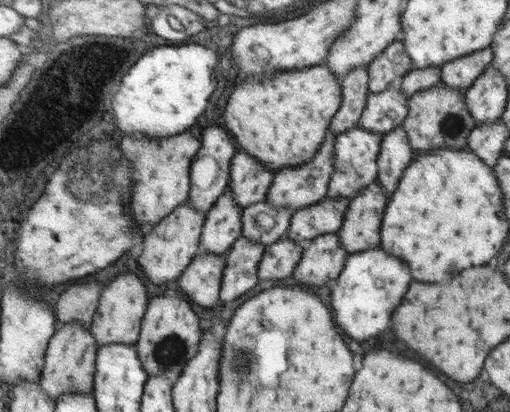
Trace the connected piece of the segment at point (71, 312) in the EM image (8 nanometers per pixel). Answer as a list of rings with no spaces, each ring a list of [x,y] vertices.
[[[99,281],[72,284],[57,303],[58,327],[61,328],[72,321],[80,321],[92,328],[102,295],[102,284]]]

